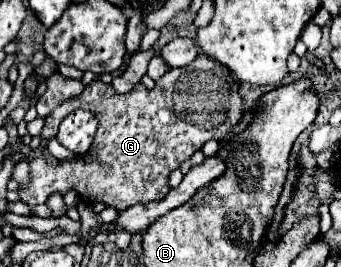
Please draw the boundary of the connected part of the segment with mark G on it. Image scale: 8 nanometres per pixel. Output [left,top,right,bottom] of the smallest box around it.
[19,52,245,212]

